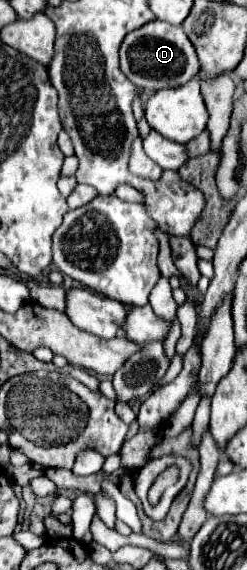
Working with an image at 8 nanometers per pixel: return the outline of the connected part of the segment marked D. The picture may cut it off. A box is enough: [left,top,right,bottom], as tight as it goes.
[121,19,199,91]

